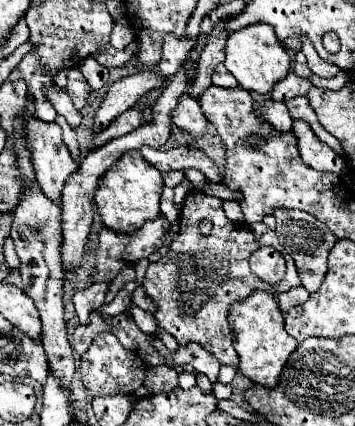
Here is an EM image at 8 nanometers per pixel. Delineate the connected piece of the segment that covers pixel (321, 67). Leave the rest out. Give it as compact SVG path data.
M301 34L301 40L303 40L301 52L307 56L307 66L311 68L311 72L317 74L317 76L321 76L321 78L333 78L333 76L339 72L339 68L335 68L335 64L329 64L329 62L321 60L307 36Z

